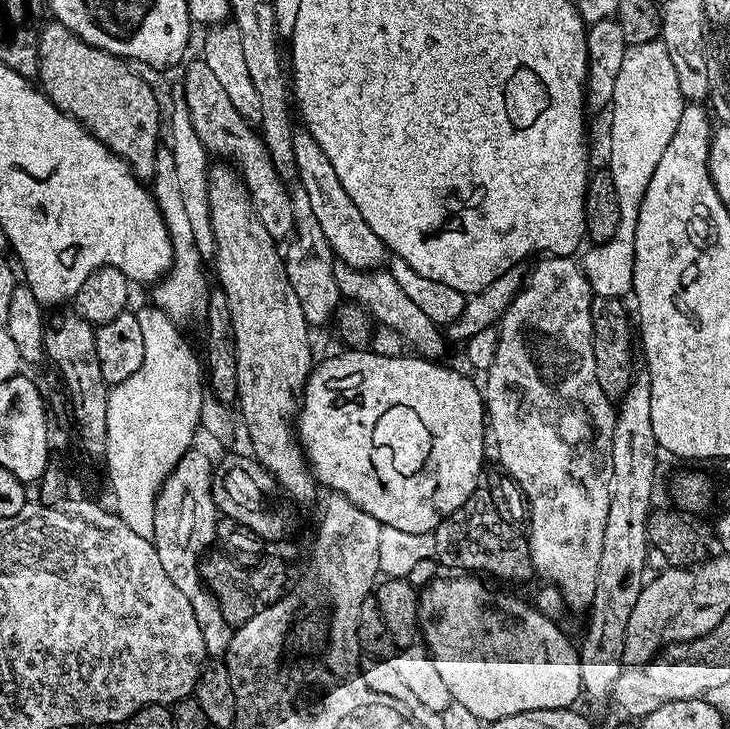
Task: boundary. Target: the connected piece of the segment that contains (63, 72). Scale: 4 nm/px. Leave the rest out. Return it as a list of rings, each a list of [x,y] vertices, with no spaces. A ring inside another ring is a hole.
[[[48,23],[41,27],[38,42],[36,76],[40,91],[53,106],[73,116],[90,135],[126,161],[140,181],[151,181],[156,151],[162,146],[162,104],[154,98],[154,90],[134,74],[123,56],[98,50],[82,42],[66,26]]]

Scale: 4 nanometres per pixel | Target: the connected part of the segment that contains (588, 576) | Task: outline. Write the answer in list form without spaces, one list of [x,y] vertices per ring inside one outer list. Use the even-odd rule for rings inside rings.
[[[549,255],[536,269],[529,271],[523,288],[513,298],[513,302],[498,321],[496,337],[496,353],[490,362],[486,375],[482,380],[482,395],[486,405],[486,424],[490,436],[496,439],[496,456],[500,464],[512,475],[512,480],[524,491],[528,499],[528,532],[526,539],[532,555],[535,575],[549,580],[560,591],[560,596],[581,614],[587,613],[592,606],[594,590],[598,586],[598,562],[602,562],[602,534],[606,534],[606,514],[610,510],[610,478],[612,477],[612,439],[614,438],[614,422],[616,408],[613,401],[602,394],[602,386],[598,386],[598,370],[594,362],[594,346],[592,345],[592,301],[594,293],[586,278],[583,267],[575,264],[572,256]]]

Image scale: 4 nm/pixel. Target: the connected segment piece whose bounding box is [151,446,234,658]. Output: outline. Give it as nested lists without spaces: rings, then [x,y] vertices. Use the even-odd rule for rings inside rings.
[[[193,446],[182,454],[181,460],[173,468],[173,472],[165,478],[165,482],[157,494],[154,506],[154,534],[152,545],[156,548],[158,562],[162,562],[162,570],[170,574],[170,582],[186,594],[190,606],[194,610],[194,618],[198,618],[199,629],[203,631],[211,657],[220,658],[228,652],[233,634],[233,627],[226,621],[216,597],[206,587],[202,579],[202,555],[200,552],[209,548],[216,540],[217,522],[220,513],[213,500],[212,475],[214,465],[209,456]]]

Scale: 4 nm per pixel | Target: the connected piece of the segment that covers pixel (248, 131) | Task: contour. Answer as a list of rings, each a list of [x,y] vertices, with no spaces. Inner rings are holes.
[[[196,58],[185,70],[182,99],[190,110],[194,134],[198,134],[204,149],[213,157],[221,156],[224,162],[232,162],[236,156],[234,167],[248,188],[262,226],[266,226],[273,240],[287,241],[292,235],[292,197],[289,189],[284,189],[285,181],[277,174],[261,133],[245,116],[238,114],[238,110],[234,110],[226,89],[218,83],[218,77],[210,71],[210,66],[206,66],[204,59]]]

